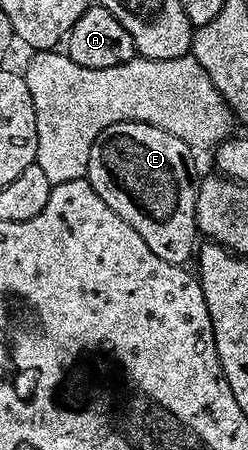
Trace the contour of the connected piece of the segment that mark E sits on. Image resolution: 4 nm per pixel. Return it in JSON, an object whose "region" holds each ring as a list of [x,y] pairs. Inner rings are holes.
{"region":[[[114,121],[97,135],[89,151],[86,181],[93,191],[165,263],[186,266],[197,249],[195,223],[196,178],[191,178],[193,150],[177,135],[144,121]]]}

